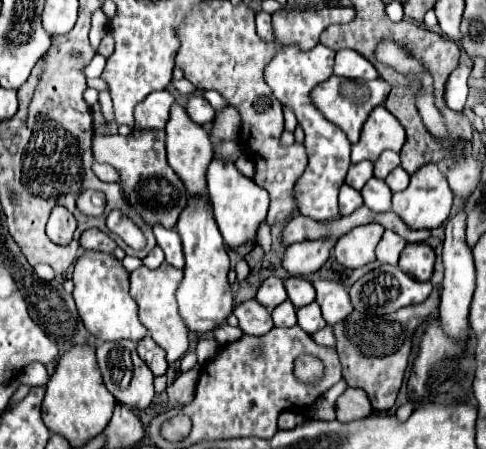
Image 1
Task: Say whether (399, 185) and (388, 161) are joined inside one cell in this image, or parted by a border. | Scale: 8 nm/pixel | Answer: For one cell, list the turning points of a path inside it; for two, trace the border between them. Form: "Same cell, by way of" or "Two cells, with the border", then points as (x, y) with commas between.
Two cells, with the border (385, 180), (389, 173), (392, 173), (397, 167), (400, 166)

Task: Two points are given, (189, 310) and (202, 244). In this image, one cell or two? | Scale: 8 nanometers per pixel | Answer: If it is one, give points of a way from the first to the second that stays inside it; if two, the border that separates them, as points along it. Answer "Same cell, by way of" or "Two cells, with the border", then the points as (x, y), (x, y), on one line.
Same cell, by way of (190, 277)

